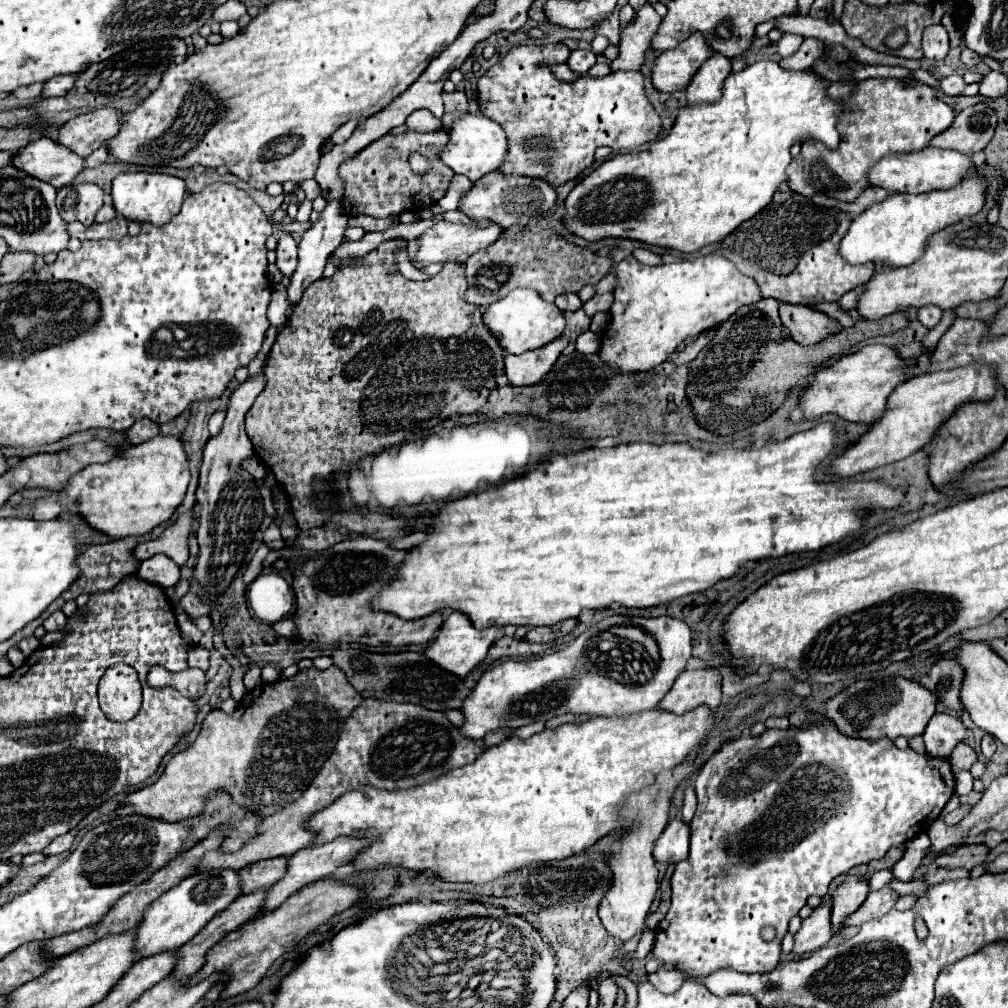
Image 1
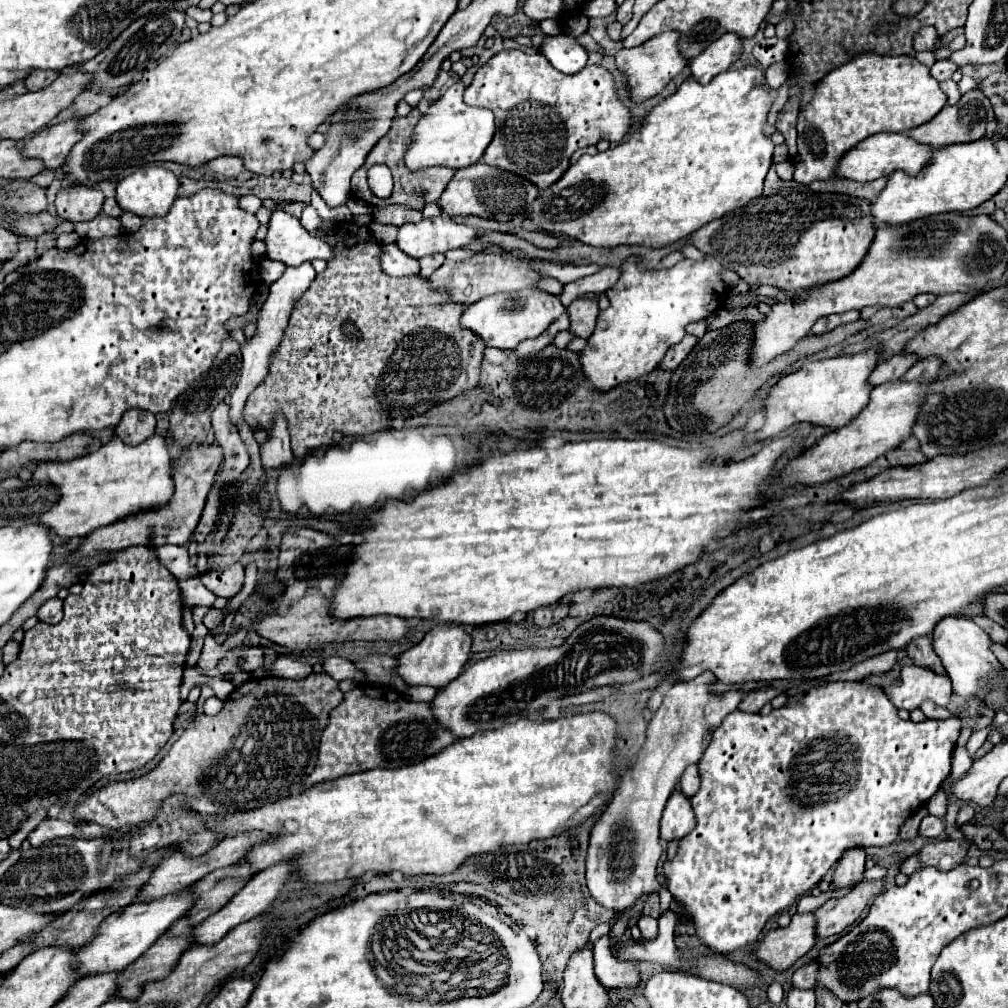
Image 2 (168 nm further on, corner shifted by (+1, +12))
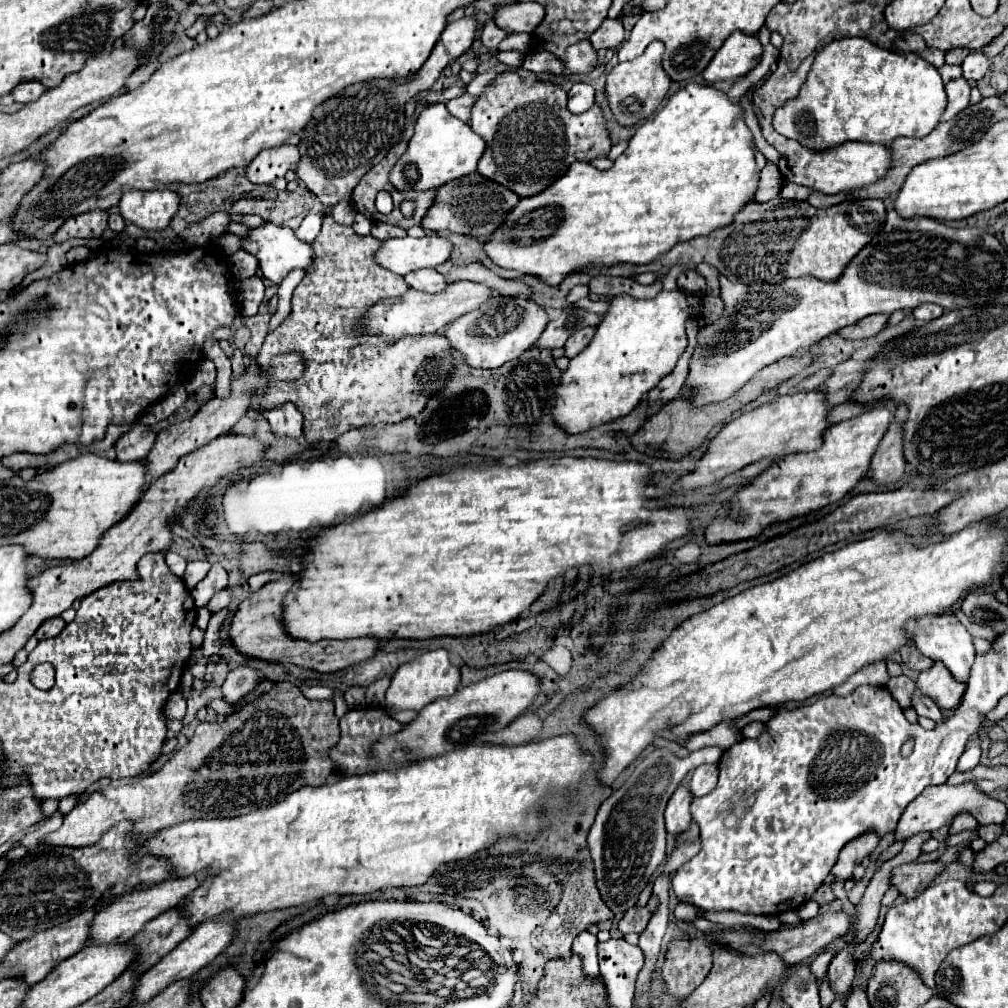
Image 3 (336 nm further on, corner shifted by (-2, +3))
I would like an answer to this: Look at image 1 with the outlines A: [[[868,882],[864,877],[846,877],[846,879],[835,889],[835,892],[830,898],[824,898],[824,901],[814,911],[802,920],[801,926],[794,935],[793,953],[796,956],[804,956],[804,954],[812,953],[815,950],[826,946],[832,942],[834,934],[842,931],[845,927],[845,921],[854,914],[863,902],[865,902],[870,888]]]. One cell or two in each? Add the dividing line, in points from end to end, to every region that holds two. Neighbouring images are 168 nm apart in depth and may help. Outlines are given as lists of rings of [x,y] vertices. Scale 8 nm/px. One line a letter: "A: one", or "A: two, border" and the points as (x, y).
A: two, border (830, 898), (830, 927), (833, 934)

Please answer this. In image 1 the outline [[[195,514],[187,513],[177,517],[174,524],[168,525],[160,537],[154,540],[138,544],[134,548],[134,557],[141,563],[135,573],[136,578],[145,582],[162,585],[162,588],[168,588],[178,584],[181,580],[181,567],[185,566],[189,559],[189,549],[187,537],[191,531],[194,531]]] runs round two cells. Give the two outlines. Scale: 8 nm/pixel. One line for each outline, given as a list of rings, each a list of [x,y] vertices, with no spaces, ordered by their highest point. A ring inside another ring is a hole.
[[[187,513],[177,517],[174,524],[168,525],[160,537],[154,540],[138,544],[134,548],[134,557],[142,563],[152,556],[163,554],[170,560],[173,560],[178,566],[185,566],[189,559],[189,549],[187,537],[191,531],[194,531],[195,514]]]
[[[157,554],[148,560],[142,561],[140,567],[135,573],[136,578],[145,582],[162,585],[162,588],[168,588],[178,584],[181,580],[181,566],[178,566],[173,560]]]

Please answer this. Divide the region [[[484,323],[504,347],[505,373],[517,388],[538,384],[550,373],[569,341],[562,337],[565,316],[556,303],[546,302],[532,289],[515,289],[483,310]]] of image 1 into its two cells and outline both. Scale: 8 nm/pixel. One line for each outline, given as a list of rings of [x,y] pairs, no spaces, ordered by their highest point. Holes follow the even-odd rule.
[[[515,289],[483,310],[484,323],[509,354],[522,354],[550,344],[562,336],[565,316],[556,303],[546,302],[532,289]]]
[[[562,336],[550,344],[522,354],[505,353],[504,365],[508,382],[517,388],[538,384],[550,373],[569,341]]]

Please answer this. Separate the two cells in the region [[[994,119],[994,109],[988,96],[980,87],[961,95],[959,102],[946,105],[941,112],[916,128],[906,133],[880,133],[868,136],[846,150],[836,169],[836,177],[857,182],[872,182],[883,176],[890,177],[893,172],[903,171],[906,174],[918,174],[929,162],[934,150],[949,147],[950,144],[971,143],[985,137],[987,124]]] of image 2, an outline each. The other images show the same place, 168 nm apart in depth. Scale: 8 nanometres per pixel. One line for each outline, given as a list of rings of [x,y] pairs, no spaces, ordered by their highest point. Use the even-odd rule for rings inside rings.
[[[978,86],[974,90],[962,94],[957,104],[946,105],[935,118],[932,118],[929,122],[925,122],[925,124],[921,124],[921,126],[907,130],[906,134],[914,142],[919,142],[919,144],[925,144],[935,149],[946,148],[950,144],[971,143],[985,137],[987,124],[993,119],[993,106],[988,96],[981,92]]]
[[[880,133],[868,136],[846,150],[836,169],[836,177],[857,182],[872,182],[883,176],[890,177],[893,172],[903,171],[906,174],[918,174],[929,162],[935,148],[914,142],[906,133]]]

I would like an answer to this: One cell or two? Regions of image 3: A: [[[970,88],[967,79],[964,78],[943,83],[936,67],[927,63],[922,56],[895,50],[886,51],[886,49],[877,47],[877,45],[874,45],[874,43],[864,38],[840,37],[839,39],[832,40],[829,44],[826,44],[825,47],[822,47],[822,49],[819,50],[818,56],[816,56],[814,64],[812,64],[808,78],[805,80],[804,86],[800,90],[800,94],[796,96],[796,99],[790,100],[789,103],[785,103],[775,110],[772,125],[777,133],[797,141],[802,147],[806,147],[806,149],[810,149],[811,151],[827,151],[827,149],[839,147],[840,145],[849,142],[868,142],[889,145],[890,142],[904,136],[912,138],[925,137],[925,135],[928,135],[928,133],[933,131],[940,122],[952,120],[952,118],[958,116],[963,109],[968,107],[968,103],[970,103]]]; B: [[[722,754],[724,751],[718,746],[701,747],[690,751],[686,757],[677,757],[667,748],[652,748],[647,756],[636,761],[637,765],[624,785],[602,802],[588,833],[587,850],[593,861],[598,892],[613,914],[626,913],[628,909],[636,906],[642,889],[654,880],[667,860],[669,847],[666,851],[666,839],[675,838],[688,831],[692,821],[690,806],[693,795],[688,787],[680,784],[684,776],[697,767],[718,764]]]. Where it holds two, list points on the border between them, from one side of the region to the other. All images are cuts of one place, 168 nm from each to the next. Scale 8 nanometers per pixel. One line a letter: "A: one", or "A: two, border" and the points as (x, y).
A: two, border (945, 83), (946, 106), (941, 115), (941, 121)
B: two, border (680, 784), (669, 797), (664, 810), (664, 828), (668, 837)

